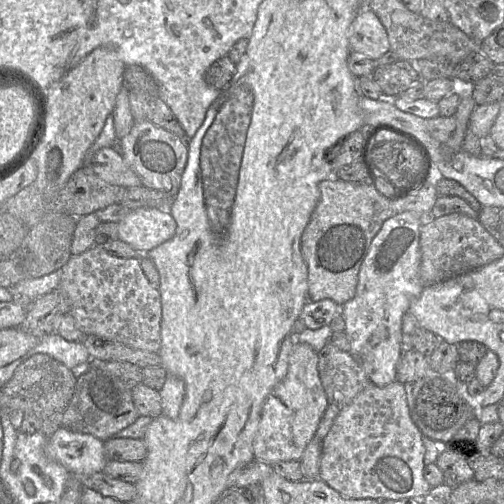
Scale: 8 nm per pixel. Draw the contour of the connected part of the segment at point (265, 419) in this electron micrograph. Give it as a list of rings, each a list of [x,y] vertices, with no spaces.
[[[302,342],[294,344],[286,376],[265,400],[257,434],[254,457],[268,464],[277,461],[300,461],[308,443],[315,437],[318,424],[328,406],[328,398],[318,371],[318,353]]]

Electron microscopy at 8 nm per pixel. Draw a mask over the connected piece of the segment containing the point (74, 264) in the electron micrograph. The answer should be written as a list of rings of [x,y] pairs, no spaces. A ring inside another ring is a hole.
[[[94,245],[79,255],[71,256],[61,269],[62,276],[57,289],[69,300],[69,314],[85,336],[104,337],[148,352],[157,353],[160,351],[161,295],[158,289],[152,287],[143,273],[139,256],[120,258],[109,254],[101,245]]]

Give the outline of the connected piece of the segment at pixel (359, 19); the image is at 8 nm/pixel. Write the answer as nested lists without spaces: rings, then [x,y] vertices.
[[[362,8],[349,30],[351,52],[376,60],[390,50],[385,27],[370,8]]]

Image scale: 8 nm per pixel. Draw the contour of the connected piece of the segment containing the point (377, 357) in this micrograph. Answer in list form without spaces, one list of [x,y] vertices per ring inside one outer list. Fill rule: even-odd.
[[[406,211],[391,216],[383,223],[360,267],[356,294],[342,306],[349,353],[369,381],[378,387],[397,380],[403,316],[424,288],[419,275],[423,218],[415,212]]]

